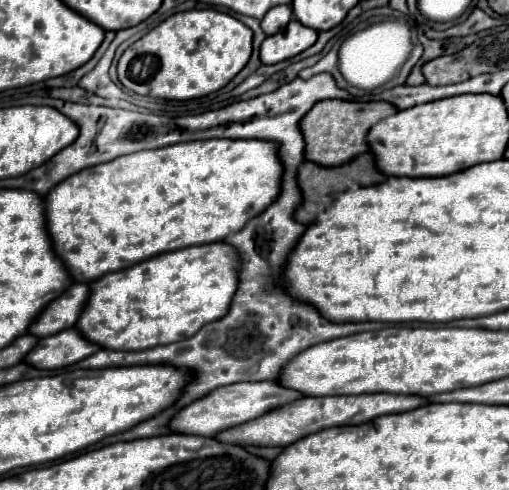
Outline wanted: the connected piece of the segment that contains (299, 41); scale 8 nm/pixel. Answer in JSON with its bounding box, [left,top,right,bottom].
[260,19,318,65]

